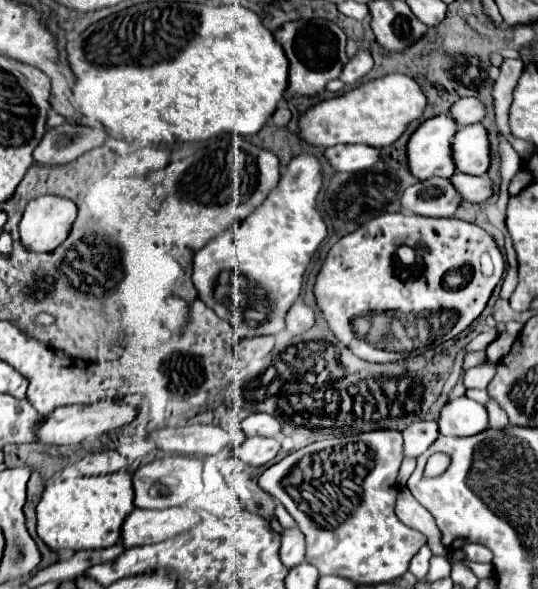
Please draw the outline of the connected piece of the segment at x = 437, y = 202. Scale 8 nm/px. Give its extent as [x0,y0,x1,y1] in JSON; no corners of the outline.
[400,178,460,218]

